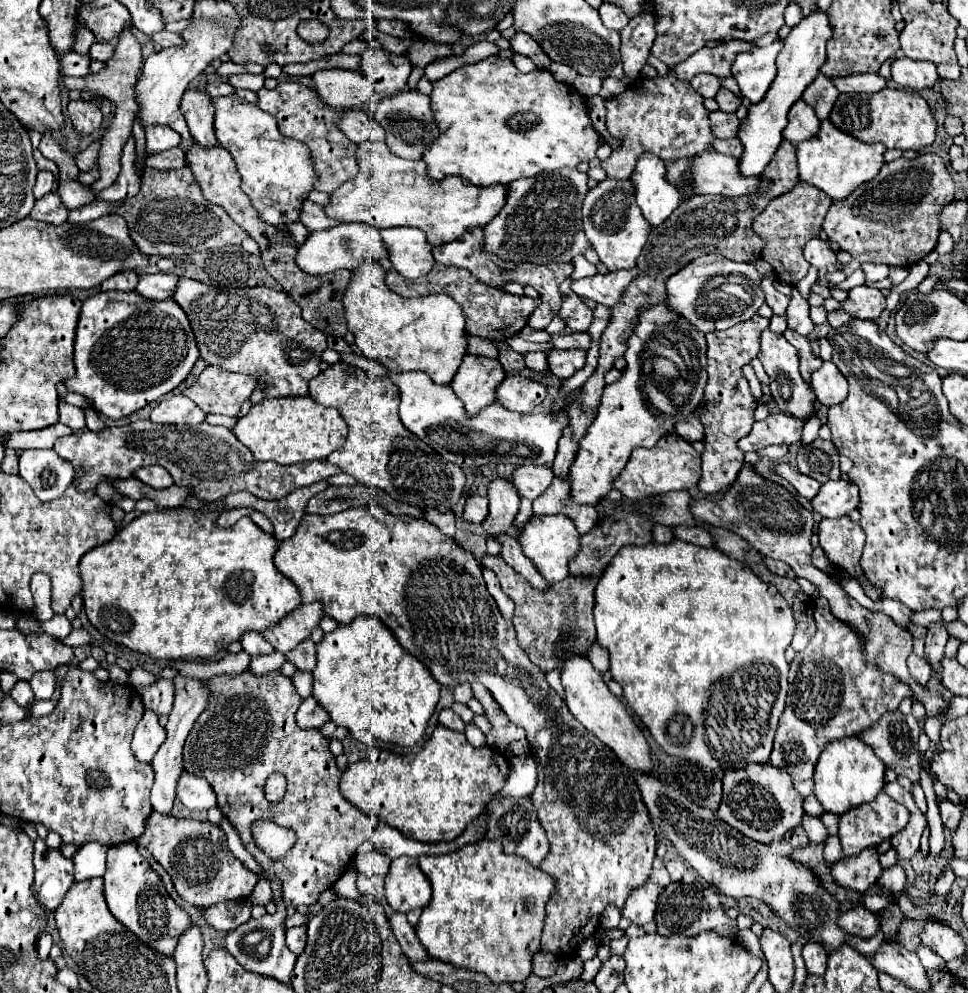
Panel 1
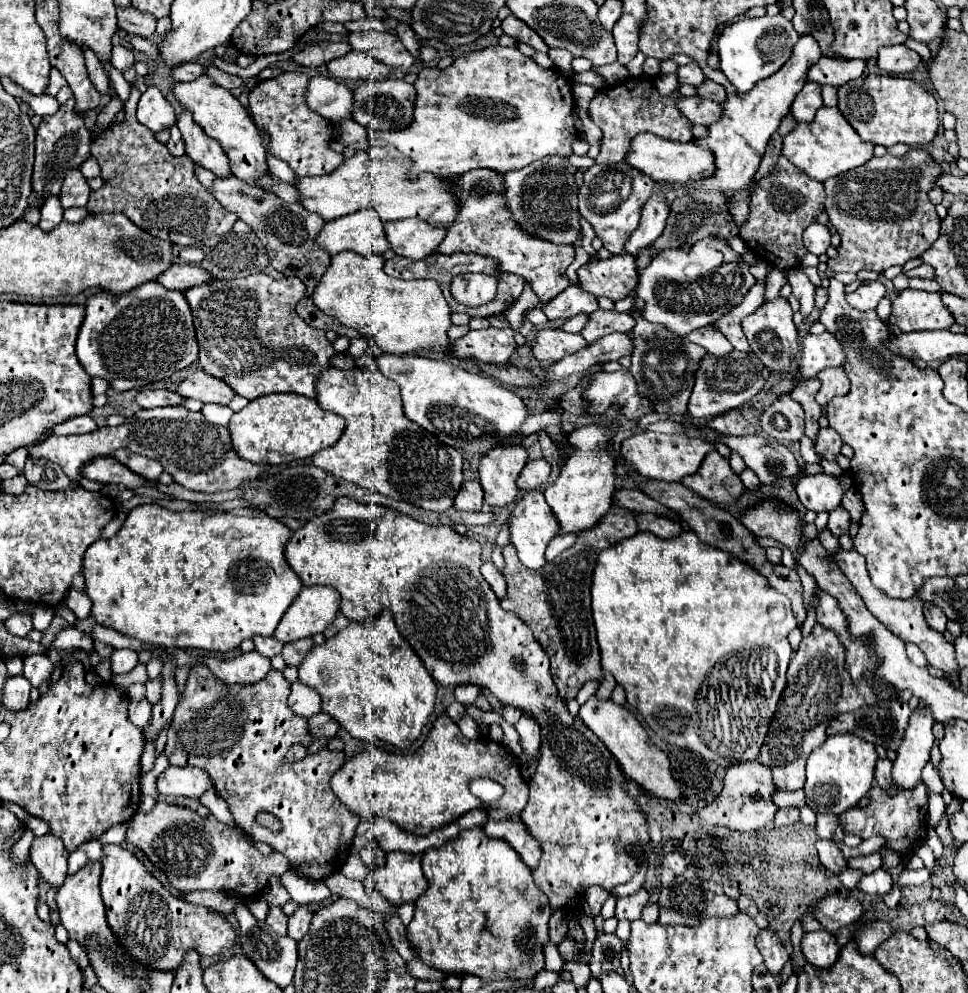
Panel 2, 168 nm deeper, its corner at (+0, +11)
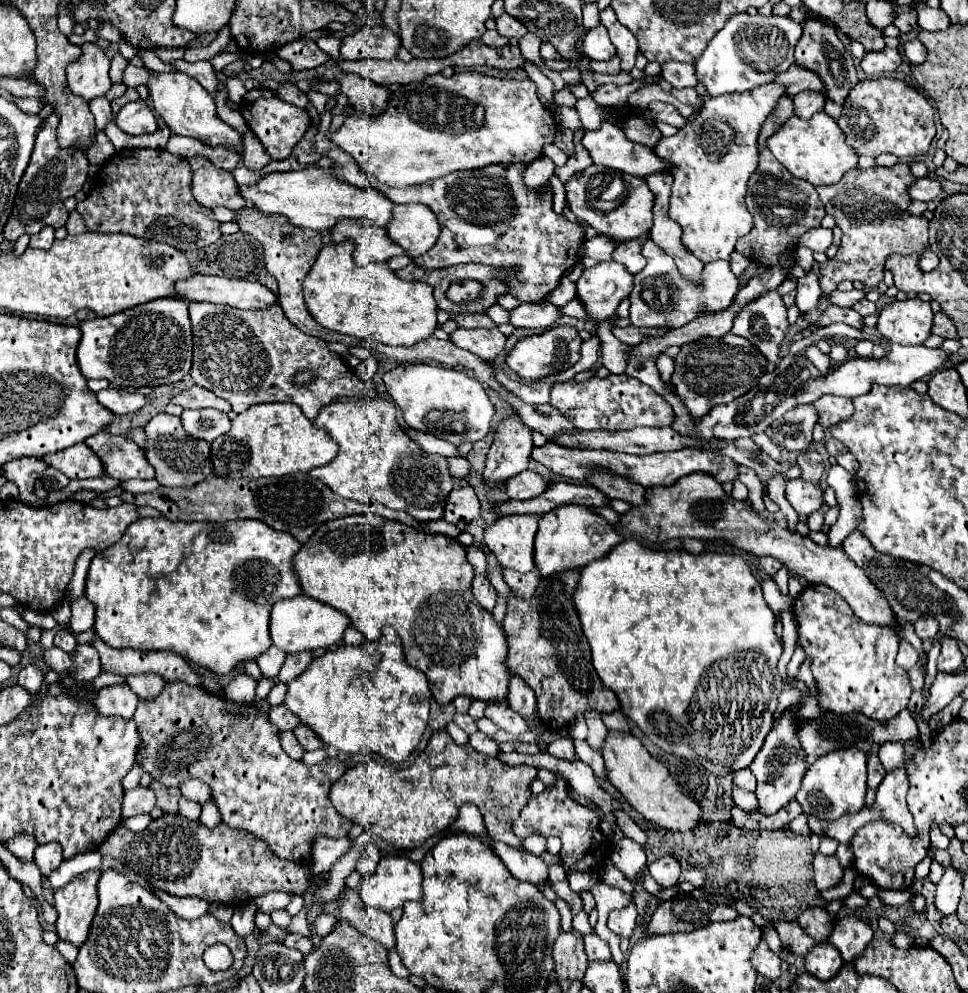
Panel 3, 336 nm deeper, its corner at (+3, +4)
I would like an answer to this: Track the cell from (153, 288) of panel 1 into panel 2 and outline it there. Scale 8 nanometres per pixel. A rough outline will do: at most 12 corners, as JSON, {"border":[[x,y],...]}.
{"border":[[172,264],[158,276],[168,290],[186,290],[212,280],[194,264]]}

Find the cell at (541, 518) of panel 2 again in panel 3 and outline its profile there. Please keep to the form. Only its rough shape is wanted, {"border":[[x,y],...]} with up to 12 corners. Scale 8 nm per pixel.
{"border":[[505,515],[485,531],[499,565],[529,573],[541,515]]}

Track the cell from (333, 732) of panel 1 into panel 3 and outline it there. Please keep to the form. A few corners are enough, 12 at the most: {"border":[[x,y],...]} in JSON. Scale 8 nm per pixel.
{"border":[[309,727],[293,729],[297,741],[305,751],[323,747]]}

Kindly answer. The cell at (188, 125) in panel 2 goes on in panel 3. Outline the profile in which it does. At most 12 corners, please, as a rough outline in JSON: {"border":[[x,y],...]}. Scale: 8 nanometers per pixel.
{"border":[[191,157],[193,197],[207,209],[245,209],[233,175]]}

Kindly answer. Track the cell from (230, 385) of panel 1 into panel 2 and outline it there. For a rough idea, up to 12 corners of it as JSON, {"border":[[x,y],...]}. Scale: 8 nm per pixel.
{"border":[[202,368],[176,390],[204,404],[228,404],[234,390]]}

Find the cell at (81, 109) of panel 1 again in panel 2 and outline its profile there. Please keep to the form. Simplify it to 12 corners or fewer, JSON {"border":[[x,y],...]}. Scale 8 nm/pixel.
{"border":[[74,98],[36,130],[32,188],[58,196],[66,170],[90,156]]}

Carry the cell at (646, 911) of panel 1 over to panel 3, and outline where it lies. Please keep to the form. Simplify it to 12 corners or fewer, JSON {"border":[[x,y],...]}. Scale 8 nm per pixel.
{"border":[[635,905],[613,911],[607,925],[619,937],[635,929]]}

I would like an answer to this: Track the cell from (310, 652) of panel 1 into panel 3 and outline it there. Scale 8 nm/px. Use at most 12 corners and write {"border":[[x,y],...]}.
{"border":[[311,651],[287,655],[277,681],[287,683],[309,667]]}

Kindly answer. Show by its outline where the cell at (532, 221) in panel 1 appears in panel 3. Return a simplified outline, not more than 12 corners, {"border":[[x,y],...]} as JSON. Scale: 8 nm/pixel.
{"border":[[541,155],[523,173],[527,187],[543,187],[555,163]]}

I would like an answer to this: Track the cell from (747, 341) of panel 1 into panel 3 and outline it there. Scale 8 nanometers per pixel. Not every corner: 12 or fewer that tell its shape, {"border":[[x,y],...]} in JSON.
{"border":[[711,475],[645,489],[613,529],[655,545],[723,539],[831,587],[895,629],[841,547],[763,519]]}

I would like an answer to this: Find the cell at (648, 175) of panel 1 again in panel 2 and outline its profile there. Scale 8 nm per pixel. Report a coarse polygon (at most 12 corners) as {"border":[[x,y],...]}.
{"border":[[656,182],[640,226],[626,242],[636,256],[656,240],[668,216],[666,184]]}

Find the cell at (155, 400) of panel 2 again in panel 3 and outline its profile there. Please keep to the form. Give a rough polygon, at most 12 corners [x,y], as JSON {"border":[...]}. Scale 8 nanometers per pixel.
{"border":[[107,387],[97,401],[115,415],[135,413],[145,405],[139,393]]}

